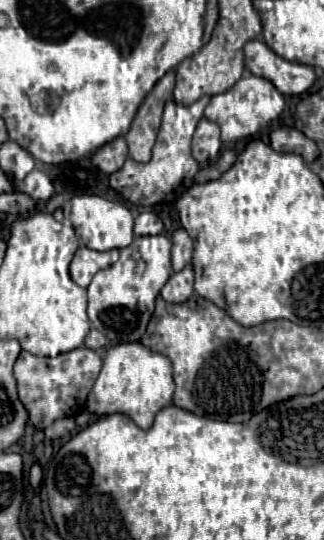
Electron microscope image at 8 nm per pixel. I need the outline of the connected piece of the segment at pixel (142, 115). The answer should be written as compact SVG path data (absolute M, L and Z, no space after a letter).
M168 71L154 85L154 89L146 95L142 105L138 107L132 127L124 135L126 143L128 143L130 159L134 159L138 163L150 161L156 133L160 127L160 119L162 119L162 109L164 109L164 103L172 97L172 91L174 91L174 71Z

